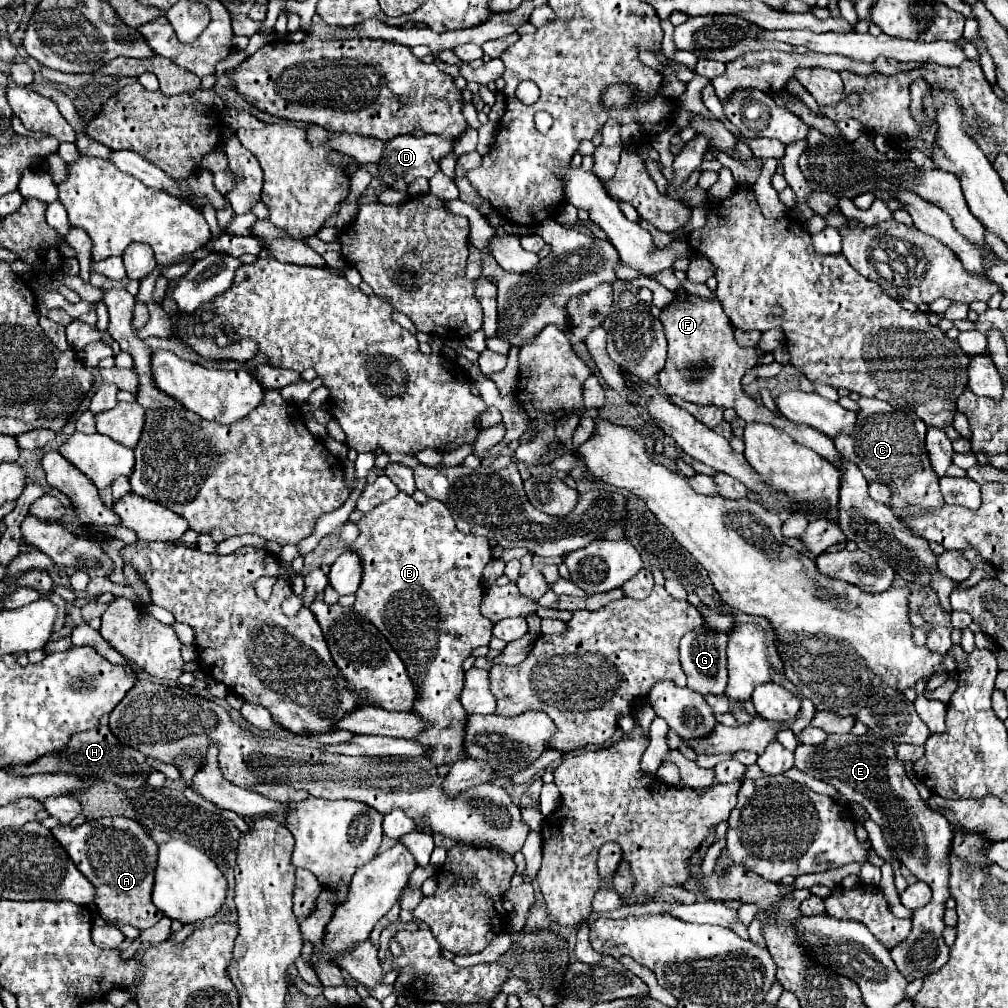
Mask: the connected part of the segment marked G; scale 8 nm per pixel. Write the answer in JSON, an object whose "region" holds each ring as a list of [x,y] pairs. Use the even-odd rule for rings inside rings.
{"region":[[[687,632],[681,638],[681,666],[687,676],[687,686],[701,694],[723,694],[727,686],[727,660],[725,648],[729,642],[727,632]]]}

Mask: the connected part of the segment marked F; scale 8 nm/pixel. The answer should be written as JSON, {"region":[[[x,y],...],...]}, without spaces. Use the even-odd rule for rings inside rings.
{"region":[[[679,294],[671,304],[667,304],[661,310],[659,316],[665,336],[667,336],[667,364],[659,372],[659,384],[667,396],[681,396],[687,402],[693,404],[713,404],[721,408],[733,408],[737,416],[745,422],[765,422],[771,424],[783,432],[787,432],[795,442],[815,450],[819,456],[827,458],[831,464],[835,464],[839,470],[841,456],[835,450],[833,440],[829,440],[825,434],[787,420],[785,416],[767,410],[765,406],[755,404],[755,400],[743,392],[741,378],[749,368],[753,368],[759,360],[755,348],[741,348],[733,338],[733,326],[729,318],[725,316],[721,304],[713,296],[713,300],[705,300],[701,296],[693,294]]]}

